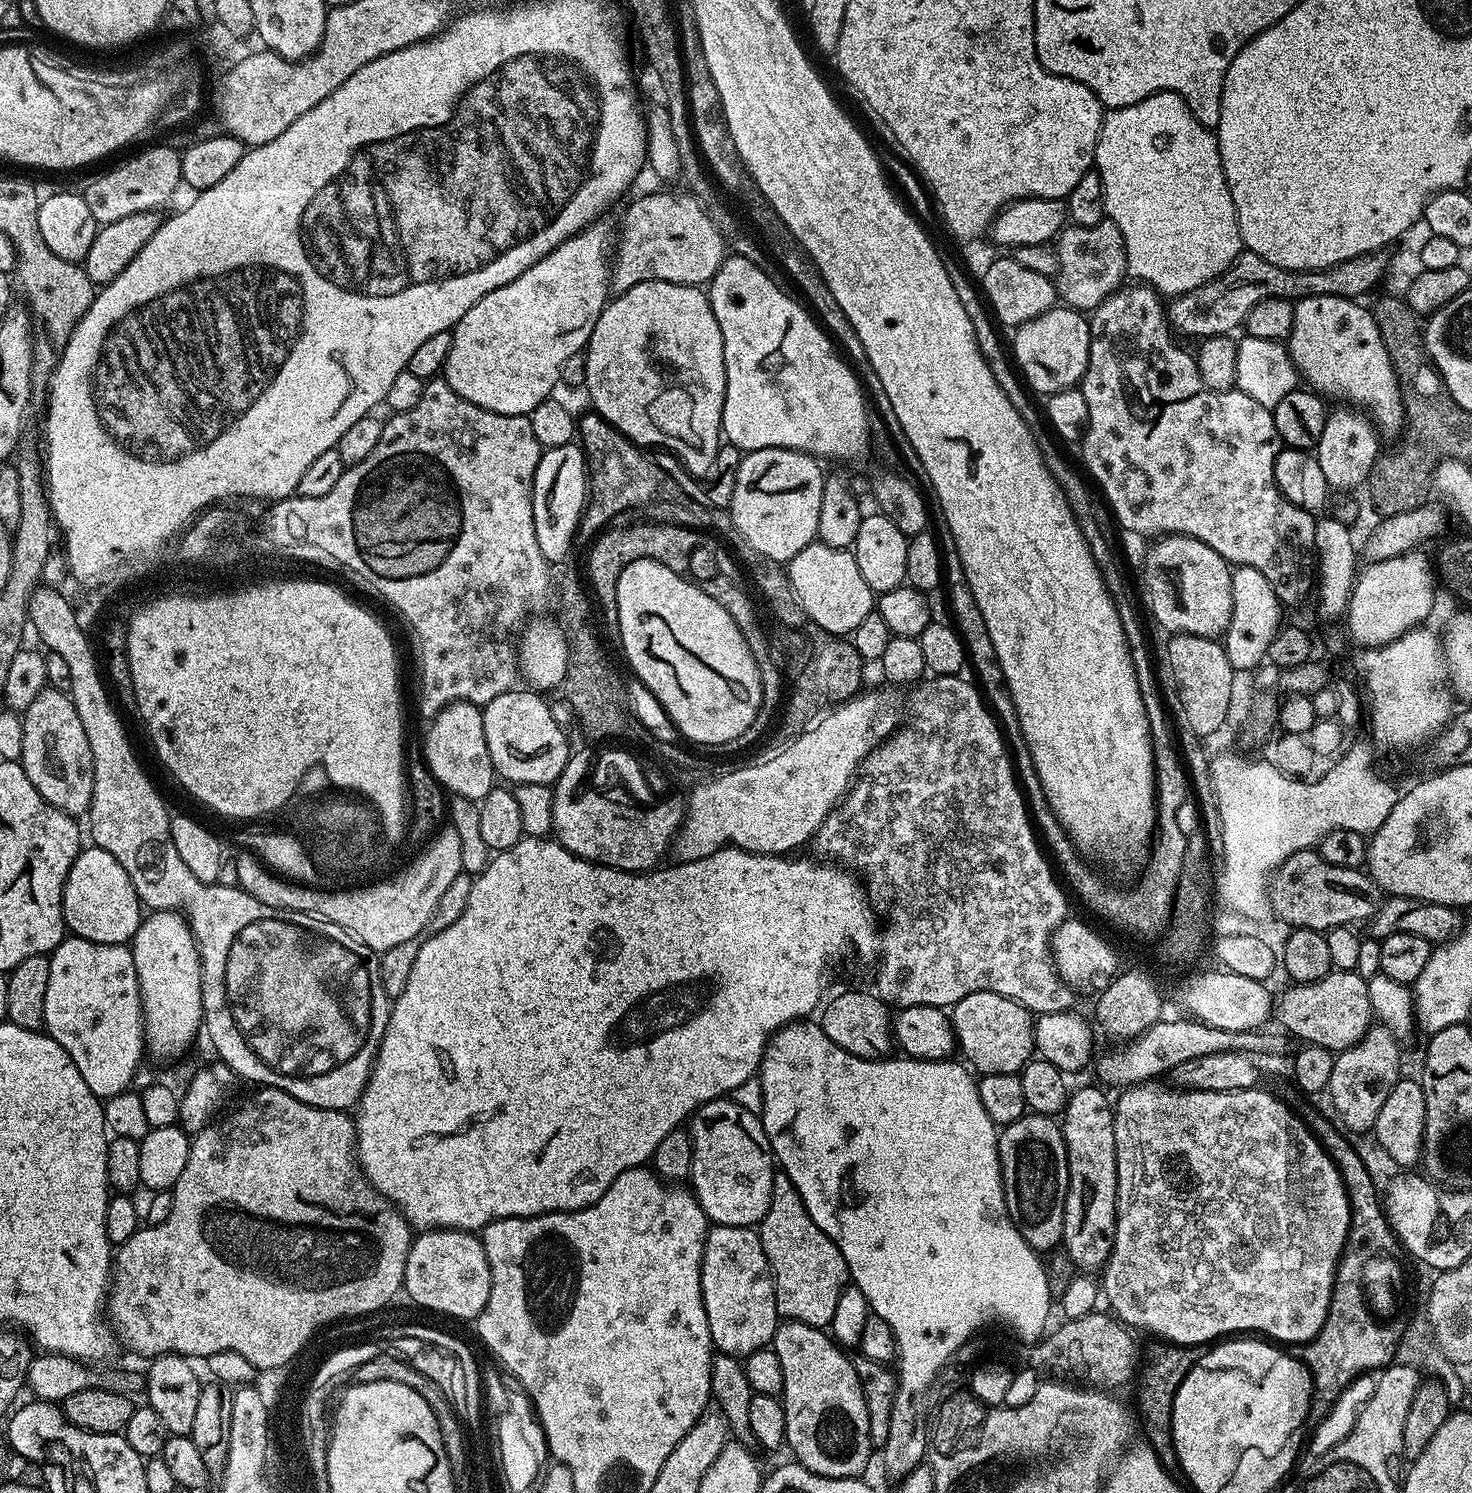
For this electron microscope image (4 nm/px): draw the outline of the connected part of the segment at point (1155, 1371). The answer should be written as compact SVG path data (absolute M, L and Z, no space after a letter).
M1152 1342L1142 1356L1142 1363L1138 1368L1138 1381L1140 1385L1136 1388L1136 1406L1140 1410L1140 1416L1144 1419L1144 1432L1148 1447L1154 1450L1154 1454L1162 1462L1162 1466L1168 1475L1179 1477L1181 1475L1180 1463L1178 1462L1178 1450L1174 1446L1172 1437L1172 1419L1174 1418L1174 1394L1178 1386L1182 1386L1182 1378L1190 1374L1190 1370L1199 1362L1202 1355L1201 1349L1196 1346L1185 1346L1182 1344L1170 1344L1167 1342Z

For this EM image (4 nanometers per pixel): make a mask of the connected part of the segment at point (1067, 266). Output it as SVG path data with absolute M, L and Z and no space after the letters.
M1105 219L1094 226L1068 226L1054 244L1060 269L1054 278L1059 299L1078 312L1091 313L1111 292L1125 283L1128 259L1122 234L1114 222Z

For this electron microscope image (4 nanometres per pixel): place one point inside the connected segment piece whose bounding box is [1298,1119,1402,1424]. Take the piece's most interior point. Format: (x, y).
(1352, 1341)

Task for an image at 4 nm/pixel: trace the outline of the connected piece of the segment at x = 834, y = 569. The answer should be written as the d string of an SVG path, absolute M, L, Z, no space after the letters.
M814 542L806 550L798 550L786 565L790 587L805 611L807 619L816 623L829 637L844 638L874 610L874 593L866 586L855 555L847 548L835 548Z

